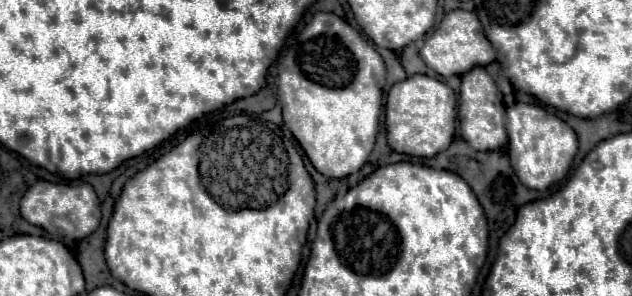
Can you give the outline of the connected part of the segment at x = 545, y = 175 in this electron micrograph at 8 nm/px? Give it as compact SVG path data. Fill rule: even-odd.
M516 102L506 109L508 132L508 156L510 164L526 188L546 190L550 184L562 180L576 156L578 138L576 132L558 116L546 112L536 104Z

